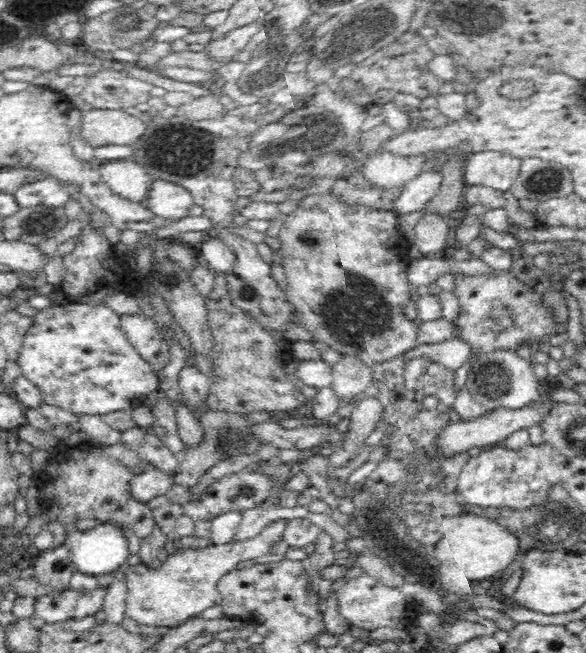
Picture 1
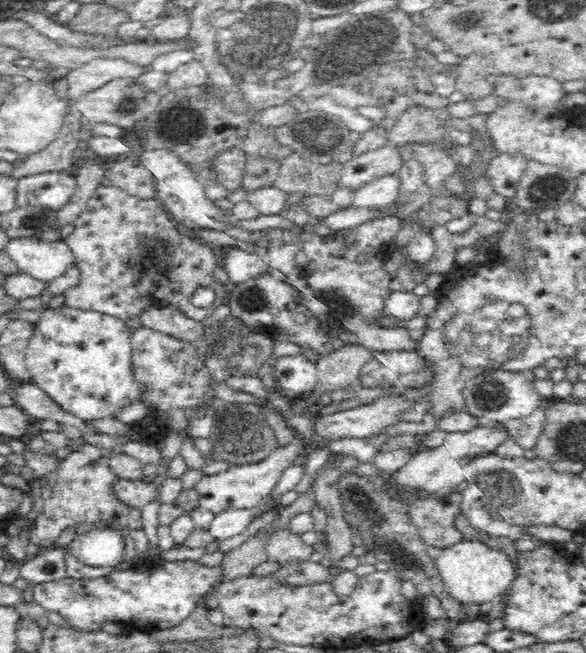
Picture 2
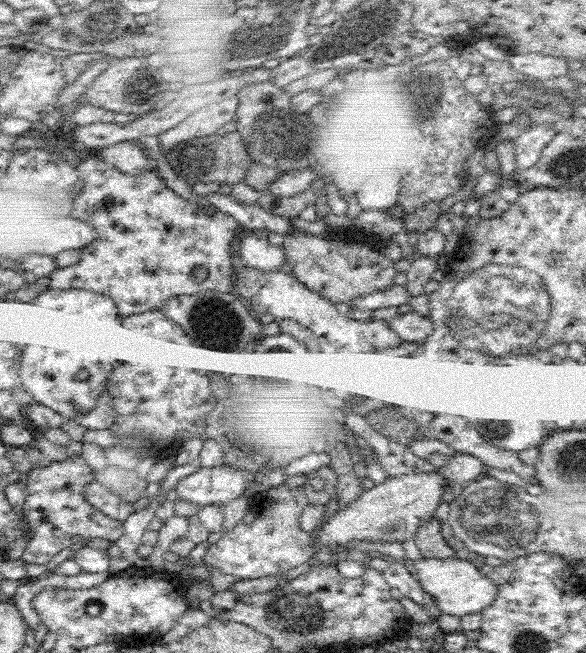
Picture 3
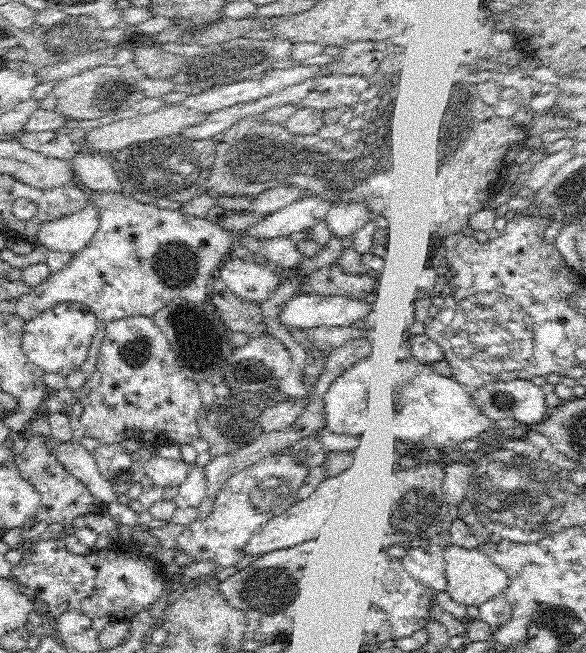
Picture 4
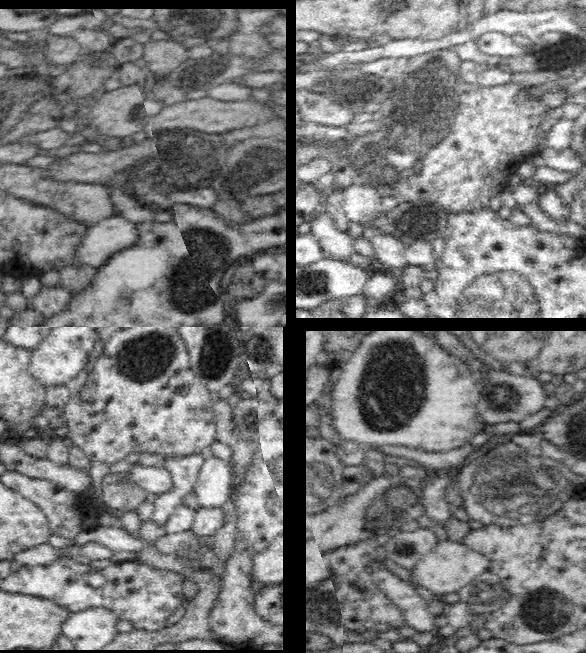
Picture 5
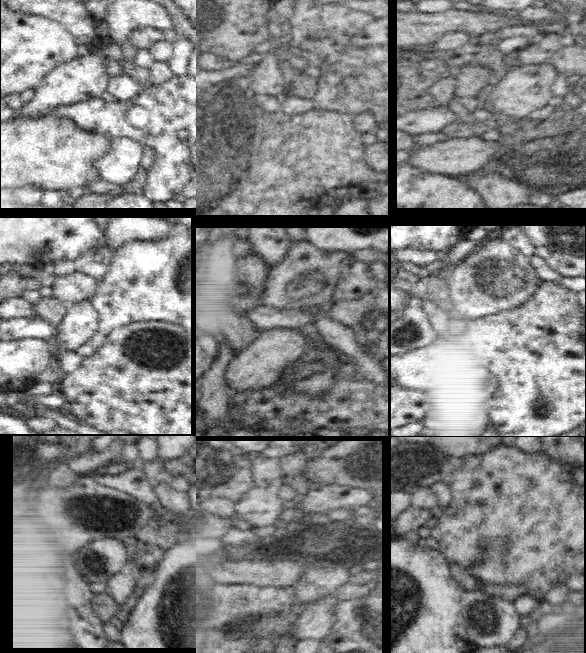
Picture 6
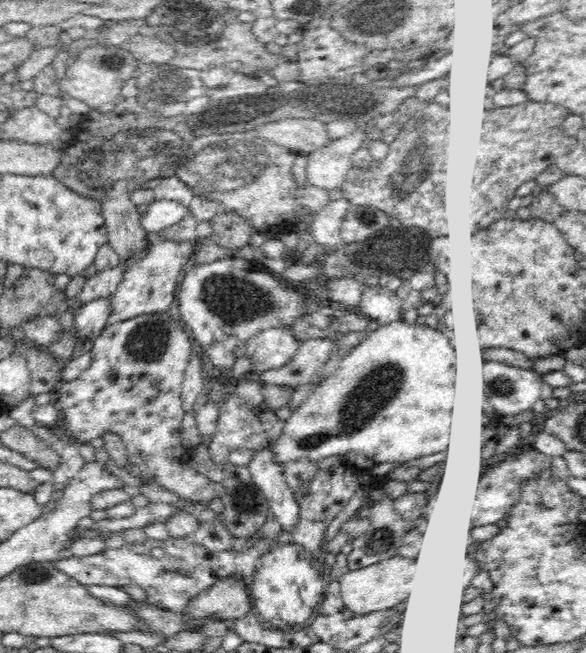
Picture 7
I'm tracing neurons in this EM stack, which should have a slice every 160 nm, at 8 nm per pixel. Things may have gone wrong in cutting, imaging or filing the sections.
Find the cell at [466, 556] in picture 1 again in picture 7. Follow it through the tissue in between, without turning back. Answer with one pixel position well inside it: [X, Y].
[387, 584]

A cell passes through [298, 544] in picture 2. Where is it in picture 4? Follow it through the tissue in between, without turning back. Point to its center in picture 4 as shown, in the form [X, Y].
[251, 498]

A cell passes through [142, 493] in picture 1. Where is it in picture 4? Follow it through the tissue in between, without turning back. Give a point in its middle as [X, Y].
[78, 461]

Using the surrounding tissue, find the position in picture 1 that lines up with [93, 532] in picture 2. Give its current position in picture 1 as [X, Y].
[93, 531]

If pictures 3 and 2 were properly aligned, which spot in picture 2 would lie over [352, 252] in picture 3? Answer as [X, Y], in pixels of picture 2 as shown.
[342, 260]

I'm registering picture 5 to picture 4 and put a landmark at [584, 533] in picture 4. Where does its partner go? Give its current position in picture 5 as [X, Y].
[578, 521]

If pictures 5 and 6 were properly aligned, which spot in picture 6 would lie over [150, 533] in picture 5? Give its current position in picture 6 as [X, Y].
[166, 70]

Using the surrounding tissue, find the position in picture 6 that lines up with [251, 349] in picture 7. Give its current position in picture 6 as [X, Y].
[88, 552]

